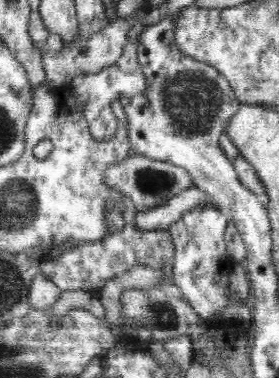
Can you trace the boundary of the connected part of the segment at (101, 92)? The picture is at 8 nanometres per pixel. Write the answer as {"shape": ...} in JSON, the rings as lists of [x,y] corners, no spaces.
{"shape":[[[136,24],[134,28],[130,28],[126,48],[124,48],[124,52],[122,52],[122,56],[116,64],[112,64],[112,66],[108,66],[108,68],[96,74],[75,76],[69,82],[72,92],[78,99],[78,103],[82,105],[82,114],[87,119],[89,131],[94,140],[108,140],[116,134],[118,120],[113,116],[111,109],[111,102],[114,99],[118,99],[122,95],[136,96],[136,94],[146,94],[146,90],[148,90],[144,71],[137,61],[137,44],[135,44],[145,26],[146,24]]]}

